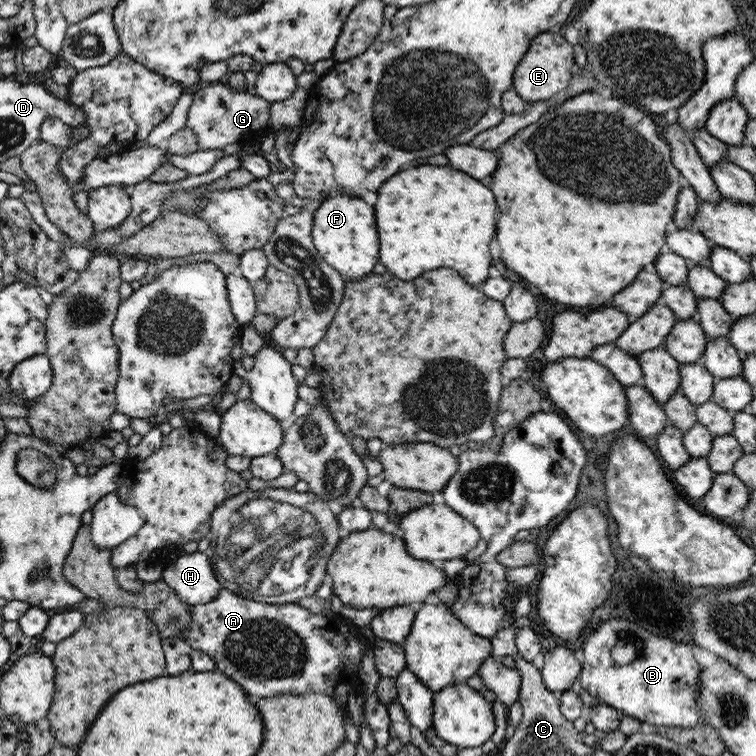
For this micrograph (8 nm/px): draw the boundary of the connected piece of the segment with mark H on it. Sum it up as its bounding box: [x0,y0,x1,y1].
[160,552,222,606]

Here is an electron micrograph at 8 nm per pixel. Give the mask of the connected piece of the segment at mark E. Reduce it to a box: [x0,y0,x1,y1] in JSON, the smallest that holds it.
[511,30,574,104]

